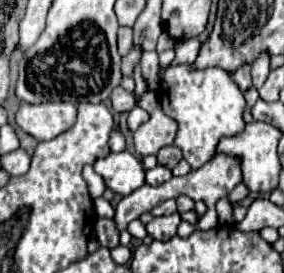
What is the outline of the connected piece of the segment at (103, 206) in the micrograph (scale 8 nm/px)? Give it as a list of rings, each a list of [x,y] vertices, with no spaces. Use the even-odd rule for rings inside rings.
[[[102,196],[94,200],[94,208],[96,208],[96,214],[98,214],[98,216],[104,216],[104,218],[112,218],[112,216],[114,216],[114,208],[112,208],[110,202],[104,200]]]

